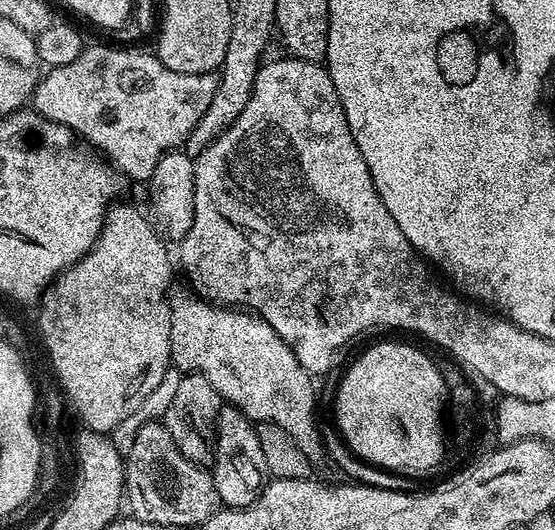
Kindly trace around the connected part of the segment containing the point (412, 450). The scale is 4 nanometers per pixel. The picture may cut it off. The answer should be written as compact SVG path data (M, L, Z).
M389 340L386 344L373 344L349 369L345 372L345 377L341 380L341 385L337 388L337 421L335 427L341 433L342 440L348 444L349 449L364 460L367 464L372 464L374 468L383 468L394 474L413 474L409 472L429 472L441 460L441 455L445 452L445 436L441 433L441 403L444 405L447 400L445 383L441 377L441 369L438 361L432 360L425 352L420 352L417 348L412 348L409 344L396 344Z

